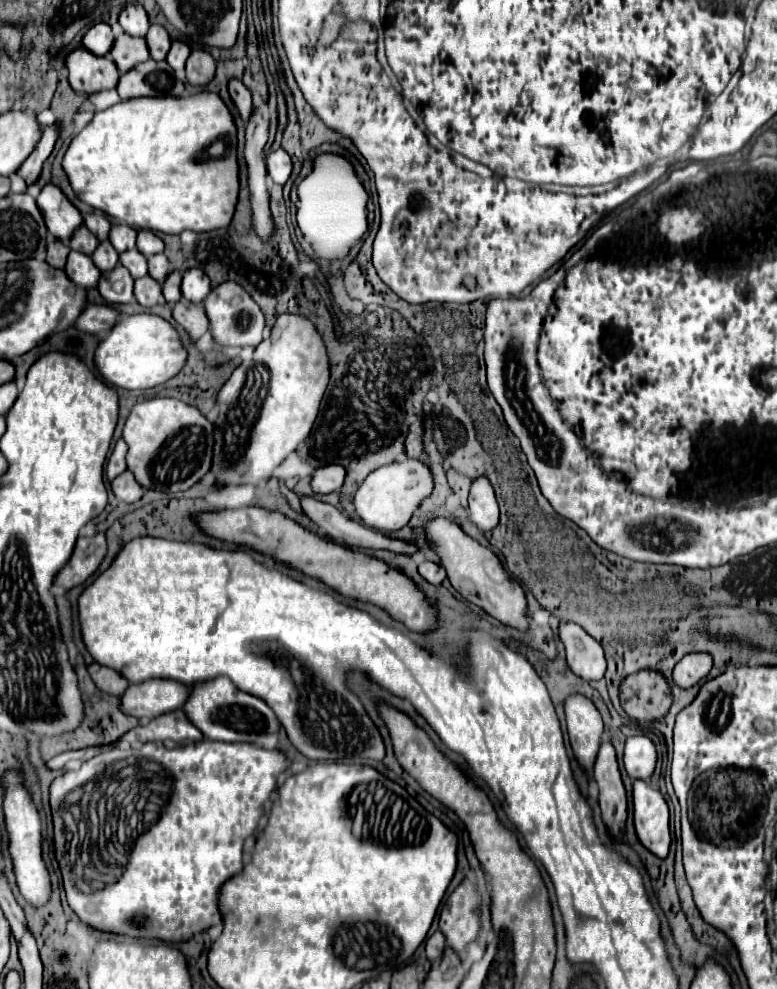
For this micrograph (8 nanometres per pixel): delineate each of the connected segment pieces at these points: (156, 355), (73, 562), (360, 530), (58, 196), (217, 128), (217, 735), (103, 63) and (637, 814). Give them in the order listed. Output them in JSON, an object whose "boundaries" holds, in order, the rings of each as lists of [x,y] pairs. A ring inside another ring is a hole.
{"boundaries":[[[[122,315],[118,323],[100,341],[94,353],[98,373],[122,389],[150,389],[174,377],[186,361],[186,349],[180,343],[176,329],[158,315]]],[[[98,533],[94,537],[80,537],[74,547],[74,555],[68,561],[68,565],[58,573],[56,585],[70,591],[76,585],[82,585],[88,577],[92,577],[102,561],[106,559],[108,545],[104,533]]],[[[306,497],[306,499],[302,499],[302,509],[316,523],[316,527],[330,539],[336,539],[336,541],[346,543],[350,547],[390,549],[396,553],[412,555],[412,557],[418,555],[418,559],[420,559],[420,553],[412,543],[388,539],[374,529],[368,529],[356,521],[350,521],[346,515],[342,515],[340,509],[328,505],[328,503],[320,503],[312,497]]],[[[48,183],[38,195],[38,207],[46,219],[46,227],[58,241],[68,243],[72,233],[82,225],[80,211],[64,197],[64,193]]],[[[202,91],[198,95],[190,95],[190,97],[140,97],[140,99],[128,99],[128,101],[120,101],[100,113],[94,115],[94,119],[72,139],[64,159],[62,159],[62,169],[68,177],[70,187],[74,189],[74,193],[88,203],[90,207],[102,211],[104,215],[114,217],[118,223],[126,223],[132,229],[150,229],[150,231],[160,231],[160,233],[170,233],[170,235],[178,235],[184,229],[190,231],[212,231],[212,229],[220,229],[226,227],[234,215],[234,207],[236,207],[236,199],[238,199],[238,163],[236,163],[236,127],[232,121],[232,115],[228,111],[228,107],[224,105],[224,101],[210,91]]],[[[216,677],[208,683],[196,683],[184,705],[190,721],[200,727],[204,737],[214,741],[246,741],[258,747],[274,749],[278,743],[280,721],[264,699],[240,691],[228,677]]],[[[80,47],[72,51],[66,59],[66,67],[70,71],[68,81],[78,93],[98,93],[102,89],[116,89],[120,79],[116,63],[110,57],[92,55],[88,49]]],[[[634,781],[634,825],[640,843],[664,859],[670,849],[670,813],[666,799],[646,781]]]]}

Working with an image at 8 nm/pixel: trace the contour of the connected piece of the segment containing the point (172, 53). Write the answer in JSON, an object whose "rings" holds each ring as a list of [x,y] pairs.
{"rings":[[[174,41],[172,43],[172,49],[168,51],[168,65],[174,69],[174,71],[182,71],[184,65],[186,65],[186,59],[190,55],[190,47],[186,43],[180,43],[180,41]]]}

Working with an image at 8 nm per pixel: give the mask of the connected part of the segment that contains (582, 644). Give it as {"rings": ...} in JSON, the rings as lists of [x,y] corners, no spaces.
{"rings":[[[560,623],[560,639],[566,645],[568,667],[584,681],[600,681],[606,673],[602,645],[574,623]]]}

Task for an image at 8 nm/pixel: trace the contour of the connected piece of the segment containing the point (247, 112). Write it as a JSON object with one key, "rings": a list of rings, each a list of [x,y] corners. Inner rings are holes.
{"rings":[[[232,79],[230,85],[228,85],[228,89],[230,89],[230,97],[232,97],[232,101],[234,101],[234,105],[236,105],[242,121],[248,123],[250,117],[252,117],[252,109],[254,109],[250,91],[248,91],[248,89],[242,85],[242,81],[238,81],[238,79]]]}

